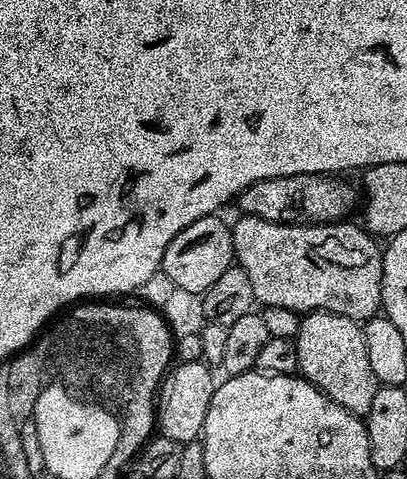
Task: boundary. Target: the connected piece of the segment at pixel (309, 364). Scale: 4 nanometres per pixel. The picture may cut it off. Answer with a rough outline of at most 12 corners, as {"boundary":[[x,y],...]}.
{"boundary":[[326,310],[302,317],[305,381],[368,415],[379,383],[364,329]]}

